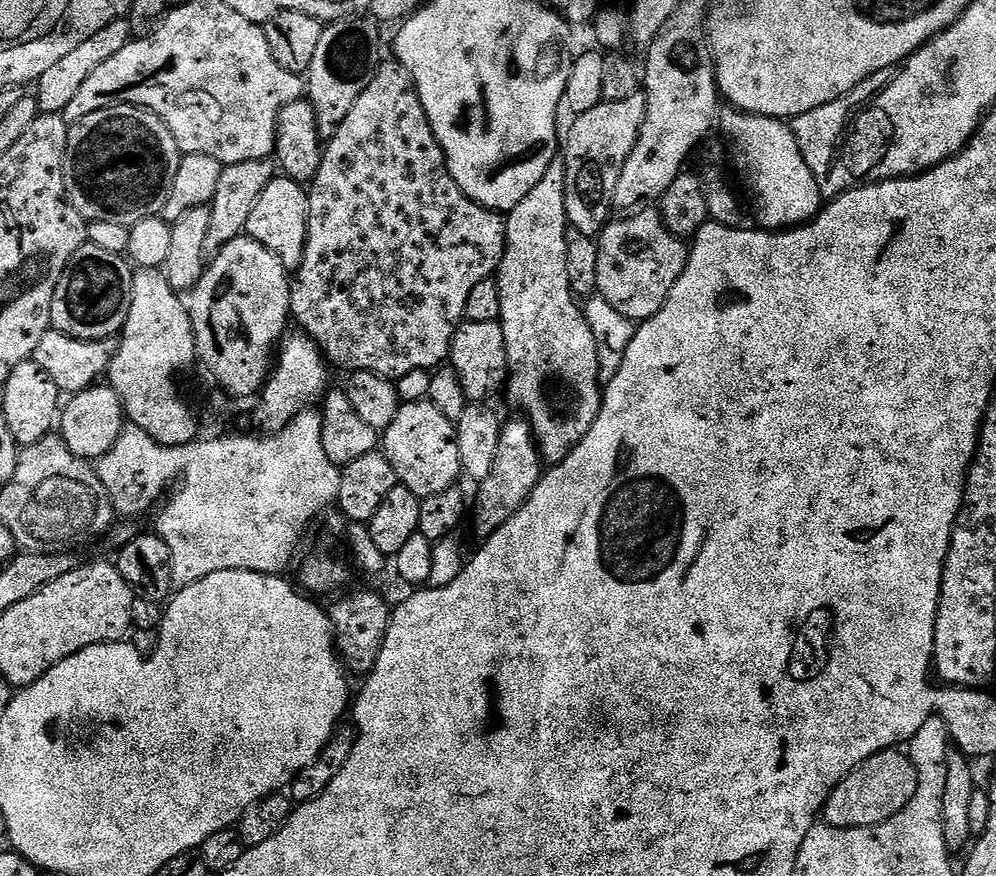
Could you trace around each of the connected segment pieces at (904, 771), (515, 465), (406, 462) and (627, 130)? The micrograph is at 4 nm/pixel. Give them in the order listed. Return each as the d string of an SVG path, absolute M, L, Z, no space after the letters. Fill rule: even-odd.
M903 751L879 752L862 762L862 766L853 770L832 791L824 804L822 820L835 828L872 828L898 815L914 798L917 790L916 768Z
M527 419L512 420L500 429L498 454L494 454L494 470L490 470L490 478L479 481L474 496L474 507L470 512L470 524L476 527L480 538L493 536L500 527L518 511L530 498L532 491L538 486L542 475L542 457L536 446L536 438L532 435L532 425Z
M429 399L413 404L401 403L394 422L383 429L382 451L390 466L394 466L397 481L415 496L423 498L430 494L442 494L442 490L457 487L459 480L456 479L461 479L455 423Z
M640 91L626 101L604 100L592 110L573 119L568 140L566 136L568 178L564 205L569 225L577 228L582 234L593 238L599 237L604 231L604 225L609 223L613 215L611 212L614 212L612 199L618 186L618 178L622 178L622 168L626 166L640 138L647 114L648 97Z

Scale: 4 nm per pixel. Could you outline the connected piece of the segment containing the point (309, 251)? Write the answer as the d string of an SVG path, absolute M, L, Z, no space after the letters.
M399 62L391 63L381 63L370 86L364 88L350 114L346 114L346 122L342 122L342 126L338 126L336 133L327 141L322 166L310 182L306 250L292 280L290 306L291 319L304 327L301 328L303 333L319 344L320 351L333 365L336 363L338 367L348 368L352 372L373 372L395 382L414 370L435 370L449 359L452 339L456 329L465 323L464 311L474 286L489 279L499 269L500 260L504 257L504 246L508 242L508 225L501 213L474 203L460 189L458 182L454 182L442 146L426 118L414 78Z

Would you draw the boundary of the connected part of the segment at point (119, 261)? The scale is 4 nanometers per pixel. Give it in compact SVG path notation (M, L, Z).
M84 243L70 258L68 268L54 290L52 328L75 340L107 340L119 337L132 305L134 268L121 253Z

